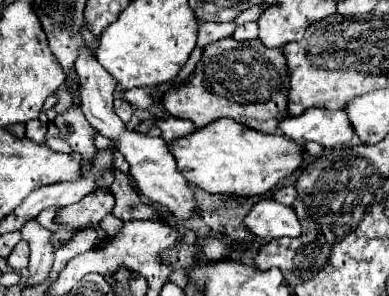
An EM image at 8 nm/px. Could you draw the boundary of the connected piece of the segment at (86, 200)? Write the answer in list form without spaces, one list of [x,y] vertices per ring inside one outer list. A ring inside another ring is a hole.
[[[95,189],[95,193],[89,193],[87,197],[83,197],[83,201],[69,205],[69,207],[61,207],[55,213],[55,223],[57,225],[65,225],[71,227],[75,231],[79,229],[87,229],[87,227],[95,227],[99,225],[99,221],[111,213],[115,205],[115,199],[111,195],[109,189]]]

